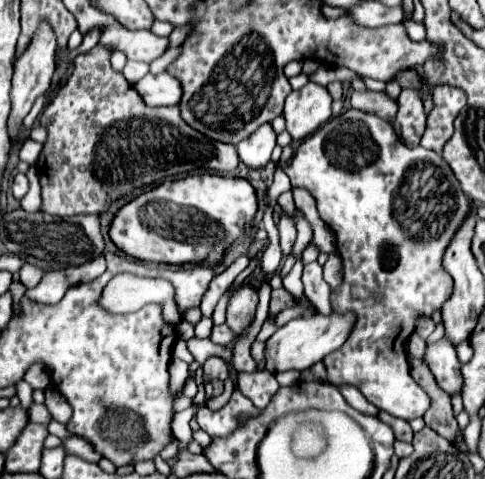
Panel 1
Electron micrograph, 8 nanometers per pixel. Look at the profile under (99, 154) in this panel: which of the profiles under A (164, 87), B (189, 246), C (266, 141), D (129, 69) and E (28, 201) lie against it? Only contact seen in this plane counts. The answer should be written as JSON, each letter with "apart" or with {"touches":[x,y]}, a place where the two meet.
{"A":{"touches":[148,104]},"B":{"touches":[185,177]},"C":{"touches":[237,154]},"D":{"touches":[126,79]},"E":{"touches":[40,186]}}

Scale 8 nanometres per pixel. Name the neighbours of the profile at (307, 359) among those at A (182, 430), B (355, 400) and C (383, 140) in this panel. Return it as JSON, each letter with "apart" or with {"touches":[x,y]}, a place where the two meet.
{"A":"apart","B":"apart","C":{"touches":[347,335]}}

